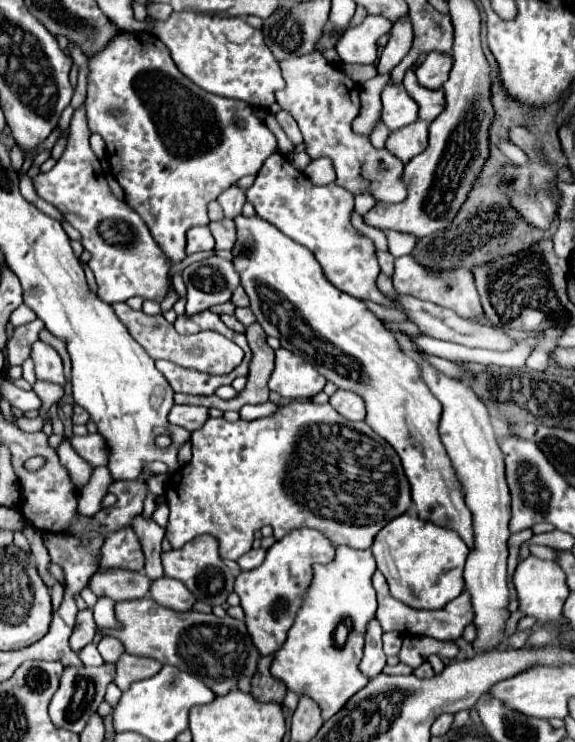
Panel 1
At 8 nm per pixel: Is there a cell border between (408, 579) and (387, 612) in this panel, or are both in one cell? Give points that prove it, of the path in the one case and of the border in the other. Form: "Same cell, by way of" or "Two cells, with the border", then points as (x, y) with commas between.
Two cells, with the border (376, 570), (379, 570), (385, 576), (390, 593), (414, 609), (444, 608), (449, 602), (457, 598), (464, 589)

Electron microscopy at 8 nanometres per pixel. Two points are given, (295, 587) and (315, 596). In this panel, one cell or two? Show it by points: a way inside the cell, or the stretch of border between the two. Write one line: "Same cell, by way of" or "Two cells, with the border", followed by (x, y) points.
Two cells, with the border (274, 654), (284, 646), (289, 630), (294, 624), (305, 592), (312, 582), (312, 567), (316, 563), (326, 564), (332, 562), (335, 555), (334, 546)

